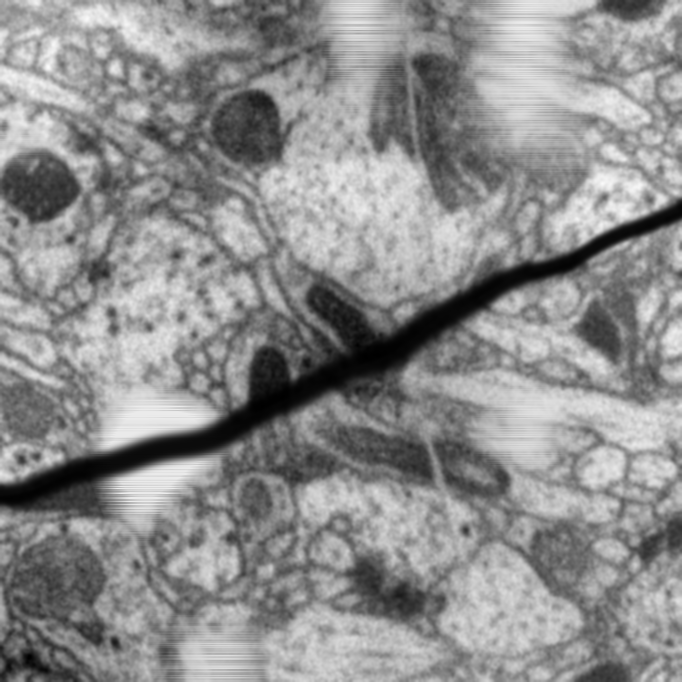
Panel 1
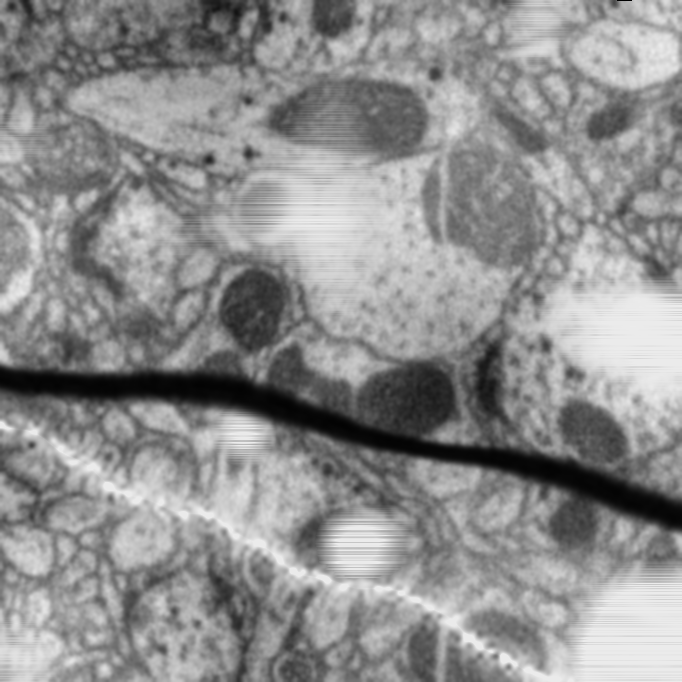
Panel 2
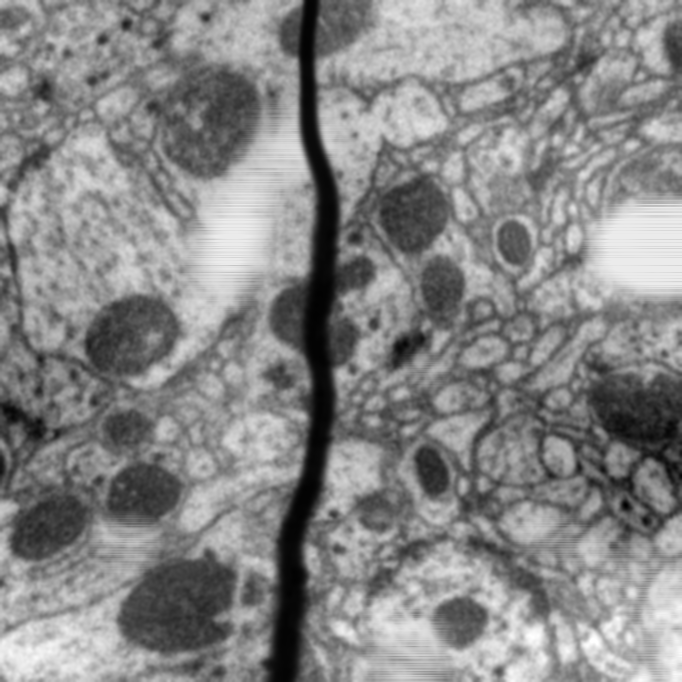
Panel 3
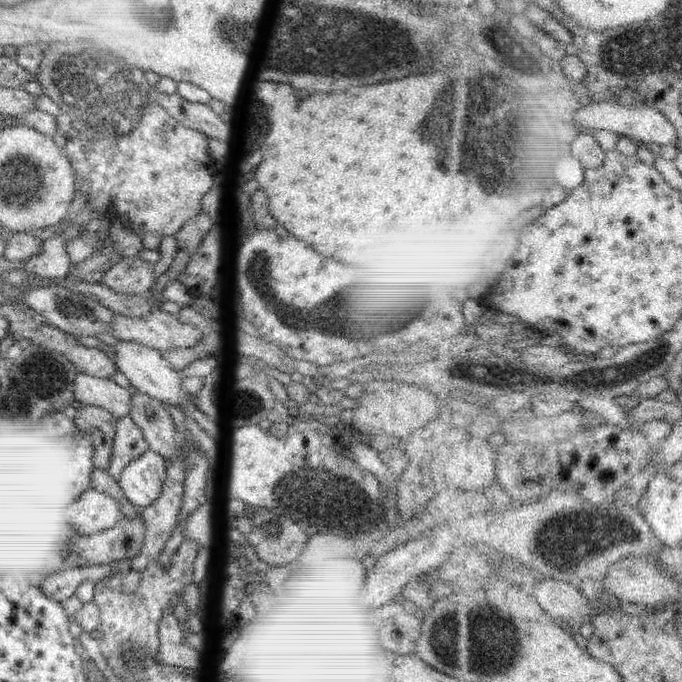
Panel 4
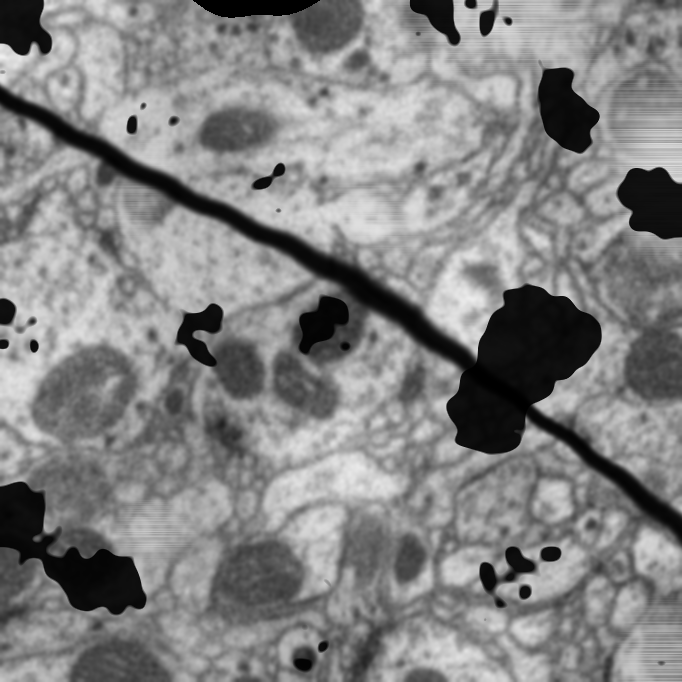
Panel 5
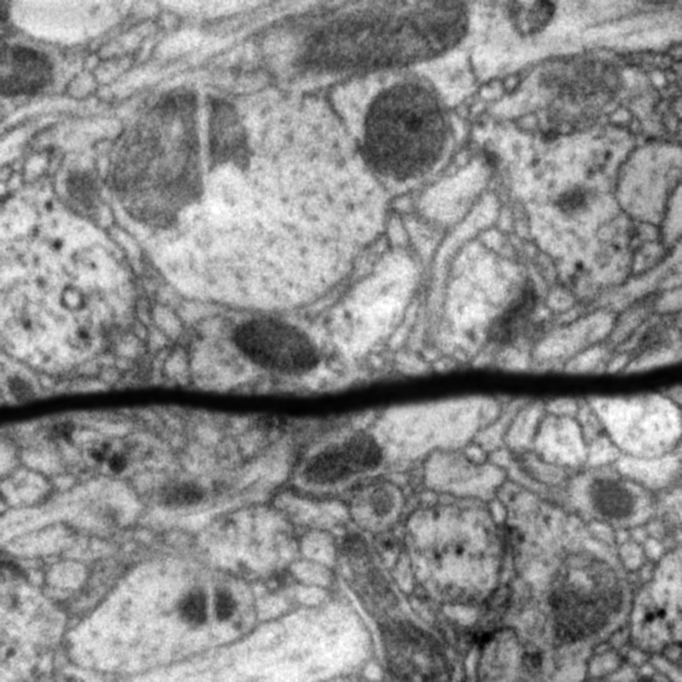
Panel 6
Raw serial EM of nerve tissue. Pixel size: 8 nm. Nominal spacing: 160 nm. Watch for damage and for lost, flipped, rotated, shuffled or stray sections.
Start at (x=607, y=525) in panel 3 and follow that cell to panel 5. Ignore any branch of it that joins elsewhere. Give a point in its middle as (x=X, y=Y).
(x=536, y=630)

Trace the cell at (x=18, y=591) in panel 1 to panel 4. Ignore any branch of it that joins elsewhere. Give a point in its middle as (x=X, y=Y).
(x=127, y=633)

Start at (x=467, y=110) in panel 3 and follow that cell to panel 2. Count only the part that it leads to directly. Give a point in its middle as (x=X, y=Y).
(x=190, y=178)

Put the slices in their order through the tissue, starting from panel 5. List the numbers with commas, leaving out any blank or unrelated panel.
5, 3, 2, 4, 6, 1

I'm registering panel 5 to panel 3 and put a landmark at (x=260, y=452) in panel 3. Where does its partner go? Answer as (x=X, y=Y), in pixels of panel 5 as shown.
(x=212, y=518)

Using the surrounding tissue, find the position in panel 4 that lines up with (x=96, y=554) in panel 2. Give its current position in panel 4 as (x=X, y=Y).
(x=149, y=544)

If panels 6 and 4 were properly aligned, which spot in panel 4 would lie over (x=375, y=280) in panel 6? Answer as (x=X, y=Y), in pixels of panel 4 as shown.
(x=265, y=248)

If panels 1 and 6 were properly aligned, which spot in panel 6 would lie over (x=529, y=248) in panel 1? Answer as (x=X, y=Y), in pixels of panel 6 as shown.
(x=109, y=283)

